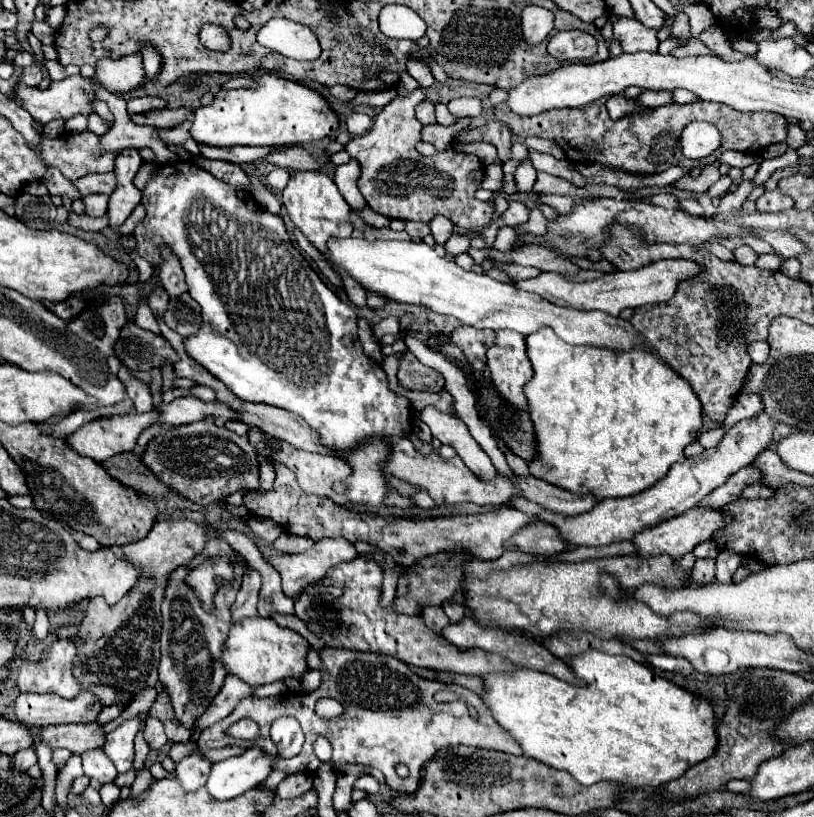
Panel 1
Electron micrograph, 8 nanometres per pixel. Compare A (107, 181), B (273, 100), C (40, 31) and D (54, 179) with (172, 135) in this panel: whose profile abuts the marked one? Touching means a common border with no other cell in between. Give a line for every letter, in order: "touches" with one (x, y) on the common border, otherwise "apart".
A: apart
B: touches (190, 127)
C: apart
D: apart

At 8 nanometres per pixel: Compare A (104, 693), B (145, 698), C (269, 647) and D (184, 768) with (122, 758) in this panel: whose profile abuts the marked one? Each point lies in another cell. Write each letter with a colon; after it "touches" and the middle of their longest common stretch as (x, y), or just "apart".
A: apart
B: touches (127, 720)
C: apart
D: apart

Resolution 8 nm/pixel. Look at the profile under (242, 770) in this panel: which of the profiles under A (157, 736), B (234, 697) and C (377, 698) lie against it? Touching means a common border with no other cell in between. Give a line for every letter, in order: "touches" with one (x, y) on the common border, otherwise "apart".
A: apart
B: apart
C: touches (262, 749)

